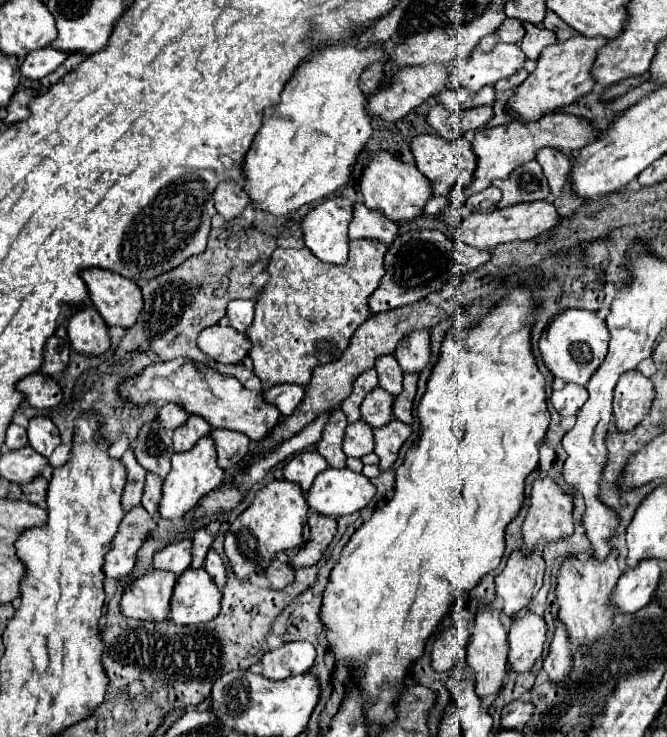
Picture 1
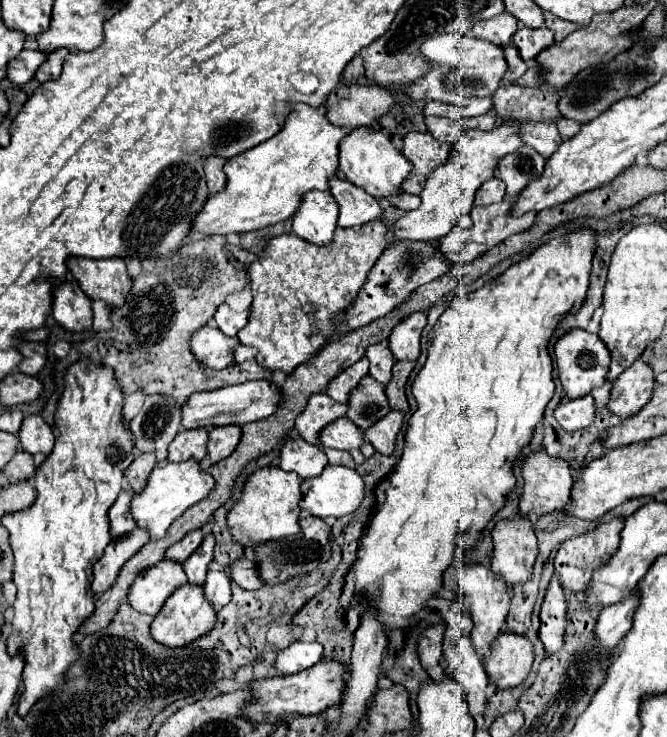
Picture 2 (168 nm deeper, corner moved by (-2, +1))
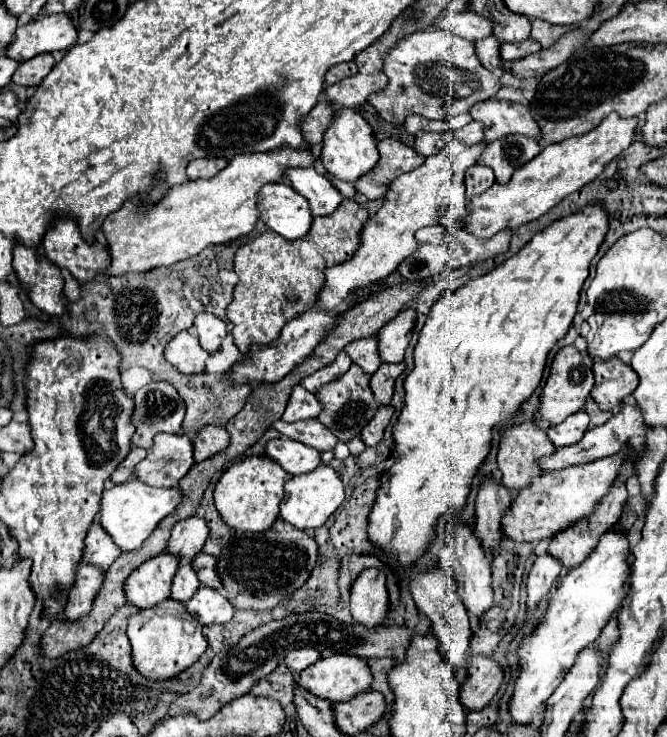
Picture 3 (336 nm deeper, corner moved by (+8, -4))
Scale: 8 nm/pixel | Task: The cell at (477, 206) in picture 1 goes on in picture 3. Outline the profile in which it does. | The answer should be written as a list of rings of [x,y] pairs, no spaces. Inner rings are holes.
[[[473,165],[467,175],[465,175],[465,185],[467,185],[467,199],[473,199],[475,195],[485,193],[491,185],[495,183],[495,175],[489,167],[485,165]]]

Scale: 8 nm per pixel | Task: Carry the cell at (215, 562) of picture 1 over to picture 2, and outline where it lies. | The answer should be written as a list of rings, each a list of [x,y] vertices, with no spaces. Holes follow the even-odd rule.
[[[219,568],[209,570],[207,580],[203,584],[203,592],[205,592],[205,598],[209,600],[209,604],[219,612],[225,604],[231,602],[231,580],[229,580],[229,576]]]

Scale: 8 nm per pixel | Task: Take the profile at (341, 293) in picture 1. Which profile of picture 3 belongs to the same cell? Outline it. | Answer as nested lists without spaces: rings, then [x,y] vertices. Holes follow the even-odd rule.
[[[345,199],[341,203],[341,209],[337,209],[333,215],[315,217],[313,229],[303,239],[287,241],[281,235],[267,231],[257,239],[253,239],[251,243],[239,247],[235,255],[235,273],[239,275],[239,283],[233,291],[233,301],[227,307],[227,317],[233,323],[231,335],[241,353],[251,351],[251,345],[265,345],[277,341],[281,329],[287,325],[289,319],[297,319],[297,315],[303,315],[319,301],[319,291],[325,287],[325,269],[329,269],[331,265],[345,263],[345,259],[349,259],[353,251],[357,251],[357,247],[361,245],[359,235],[361,229],[367,225],[367,221],[369,221],[367,209],[363,209],[355,201]]]

